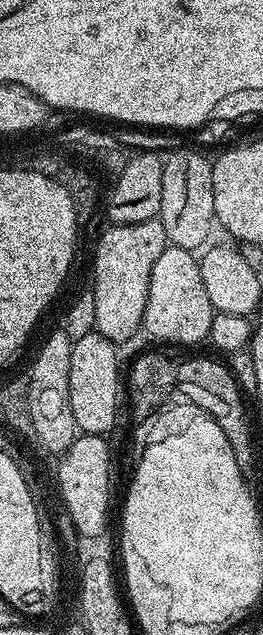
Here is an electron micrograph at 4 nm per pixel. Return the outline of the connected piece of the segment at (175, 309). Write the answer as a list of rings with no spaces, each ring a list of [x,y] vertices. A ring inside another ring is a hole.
[[[167,246],[161,257],[157,257],[149,277],[149,297],[142,330],[167,343],[204,342],[216,313],[209,301],[209,293],[205,293],[205,281],[201,281],[199,259],[190,251]]]

